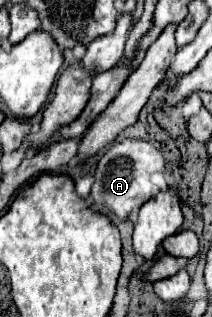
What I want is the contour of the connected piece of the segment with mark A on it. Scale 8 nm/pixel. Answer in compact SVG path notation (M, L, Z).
M124 140L114 144L98 162L96 180L90 192L94 200L94 208L100 212L116 214L118 218L126 218L134 208L140 208L148 198L160 192L158 186L152 184L150 176L156 172L164 172L166 160L162 152L150 144L148 140Z

